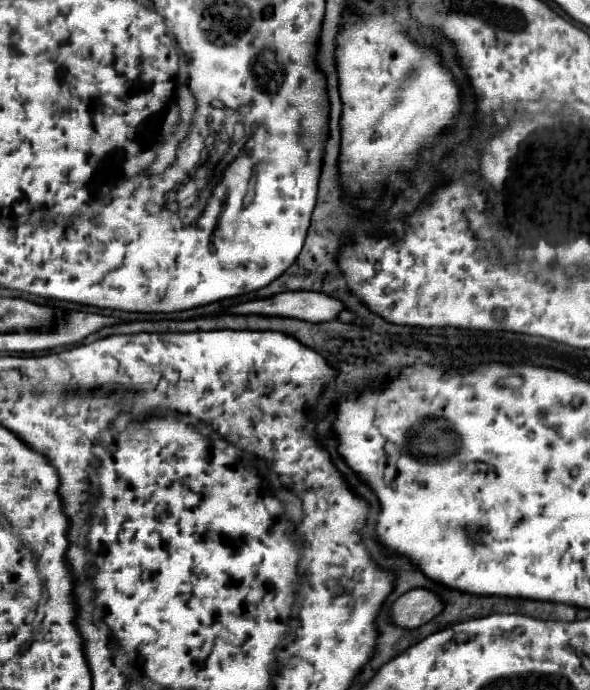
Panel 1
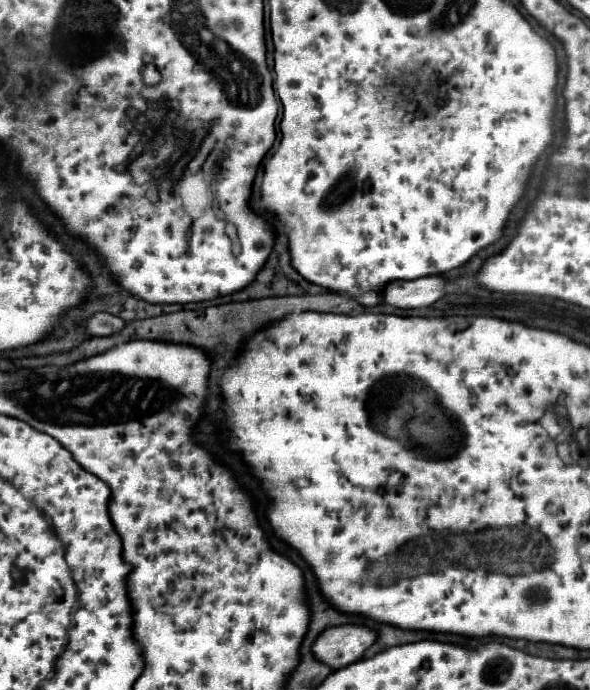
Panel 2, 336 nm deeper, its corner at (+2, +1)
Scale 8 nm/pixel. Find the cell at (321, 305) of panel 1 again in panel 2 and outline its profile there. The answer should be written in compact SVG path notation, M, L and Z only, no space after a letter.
M421 277L415 281L393 281L385 287L383 301L401 309L429 307L445 295L445 277Z

